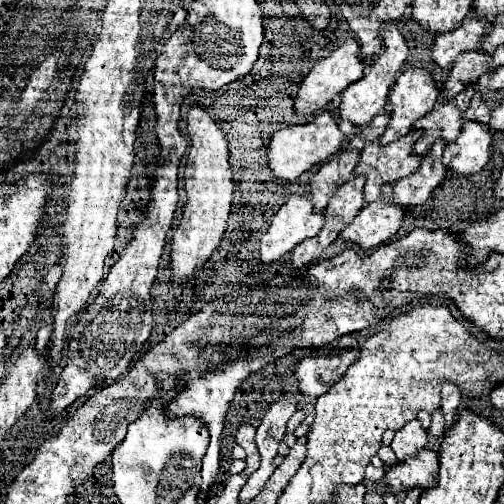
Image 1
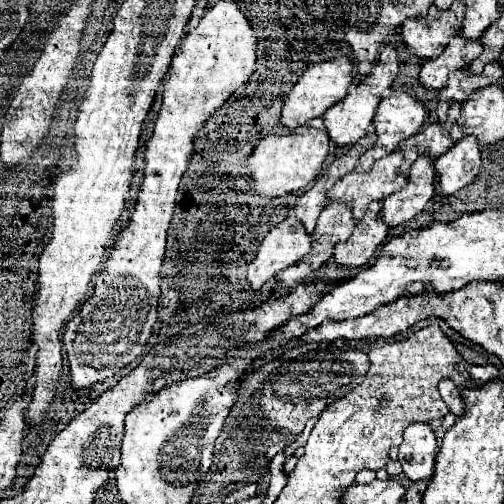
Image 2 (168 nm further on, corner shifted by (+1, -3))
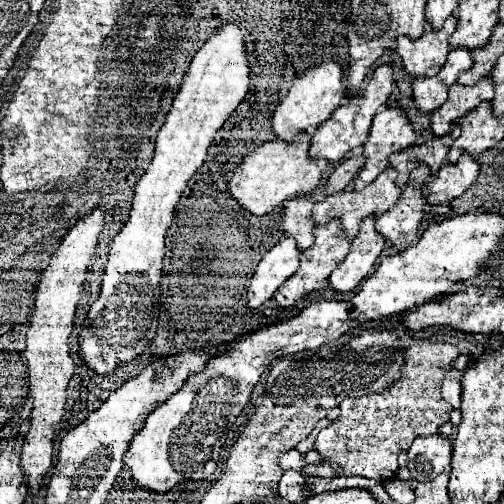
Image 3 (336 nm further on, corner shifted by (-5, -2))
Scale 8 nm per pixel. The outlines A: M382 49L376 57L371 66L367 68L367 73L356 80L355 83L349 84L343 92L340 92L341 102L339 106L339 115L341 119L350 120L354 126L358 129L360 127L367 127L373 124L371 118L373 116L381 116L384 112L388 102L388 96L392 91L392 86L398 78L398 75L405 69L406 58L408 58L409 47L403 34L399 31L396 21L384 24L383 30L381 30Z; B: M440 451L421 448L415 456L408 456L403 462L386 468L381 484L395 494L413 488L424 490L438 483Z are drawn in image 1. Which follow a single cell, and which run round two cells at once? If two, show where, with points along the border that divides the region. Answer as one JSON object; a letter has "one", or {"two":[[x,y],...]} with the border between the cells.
{"A":"one","B":"one"}

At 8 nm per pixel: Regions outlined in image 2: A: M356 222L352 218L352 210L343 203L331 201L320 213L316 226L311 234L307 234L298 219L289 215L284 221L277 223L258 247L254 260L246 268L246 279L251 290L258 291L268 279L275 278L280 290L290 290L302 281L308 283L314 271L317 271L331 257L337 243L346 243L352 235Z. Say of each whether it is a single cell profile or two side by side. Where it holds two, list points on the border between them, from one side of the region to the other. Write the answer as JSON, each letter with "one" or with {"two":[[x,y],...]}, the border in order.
{"A":{"two":[[311,234],[309,251],[299,261],[279,271],[275,278]]}}

